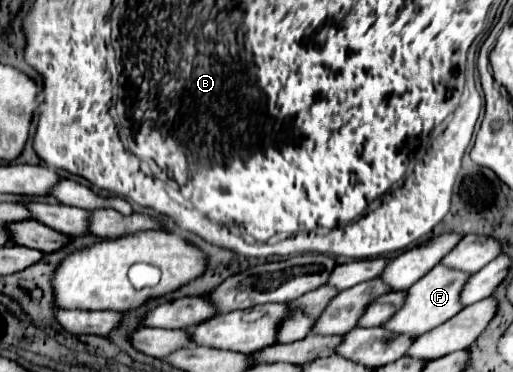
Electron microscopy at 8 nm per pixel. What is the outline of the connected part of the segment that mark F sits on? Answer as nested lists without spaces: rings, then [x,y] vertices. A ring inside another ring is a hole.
[[[438,264],[424,278],[420,278],[412,288],[408,288],[408,296],[406,296],[404,306],[400,308],[400,312],[396,312],[384,324],[384,328],[390,332],[396,332],[396,334],[422,336],[424,332],[444,324],[446,320],[450,320],[452,316],[456,316],[464,308],[460,304],[460,292],[462,292],[462,288],[470,276],[472,276],[470,272],[462,272],[456,268],[448,268],[444,264]]]

